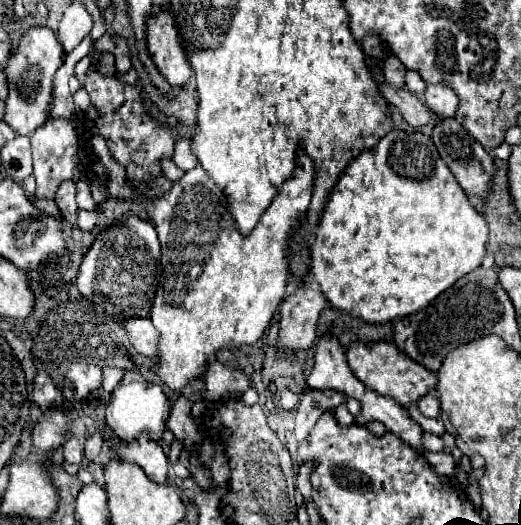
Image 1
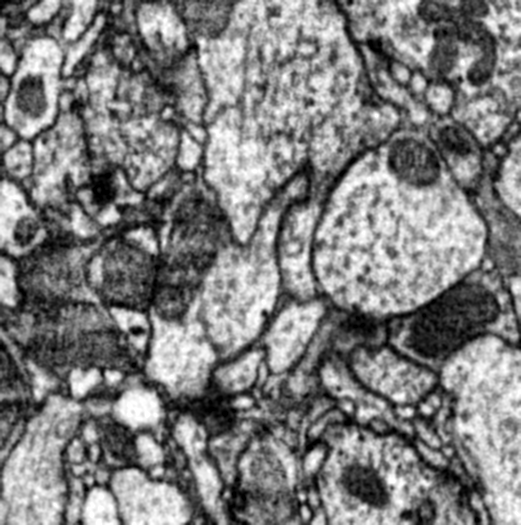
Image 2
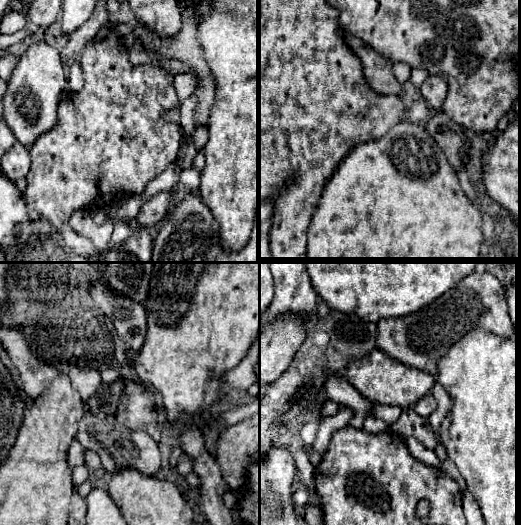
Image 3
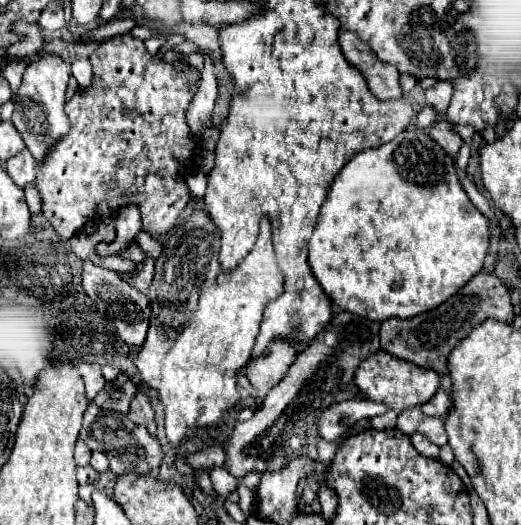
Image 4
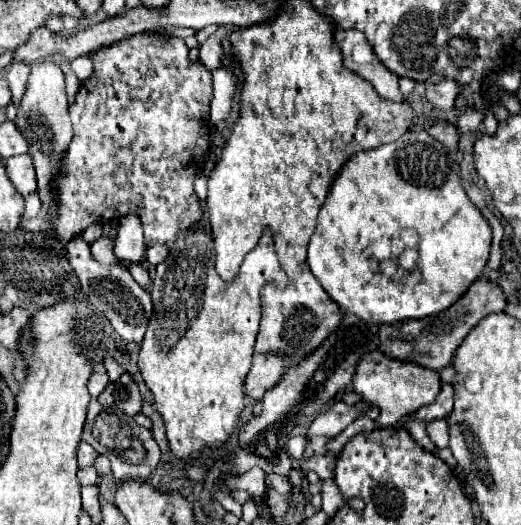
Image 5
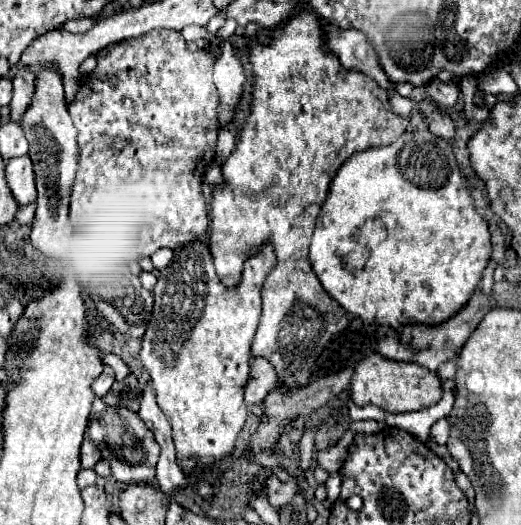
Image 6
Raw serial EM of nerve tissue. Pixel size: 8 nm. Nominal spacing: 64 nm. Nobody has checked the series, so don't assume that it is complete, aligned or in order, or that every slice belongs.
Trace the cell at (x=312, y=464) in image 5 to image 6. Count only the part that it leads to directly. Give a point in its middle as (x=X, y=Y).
(x=332, y=458)

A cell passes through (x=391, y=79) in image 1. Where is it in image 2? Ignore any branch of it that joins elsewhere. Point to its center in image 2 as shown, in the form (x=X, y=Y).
(x=402, y=74)

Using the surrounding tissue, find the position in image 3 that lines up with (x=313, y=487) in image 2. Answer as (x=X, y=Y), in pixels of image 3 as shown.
(x=307, y=488)

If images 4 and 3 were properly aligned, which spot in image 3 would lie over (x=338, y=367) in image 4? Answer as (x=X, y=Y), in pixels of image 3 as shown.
(x=332, y=368)

